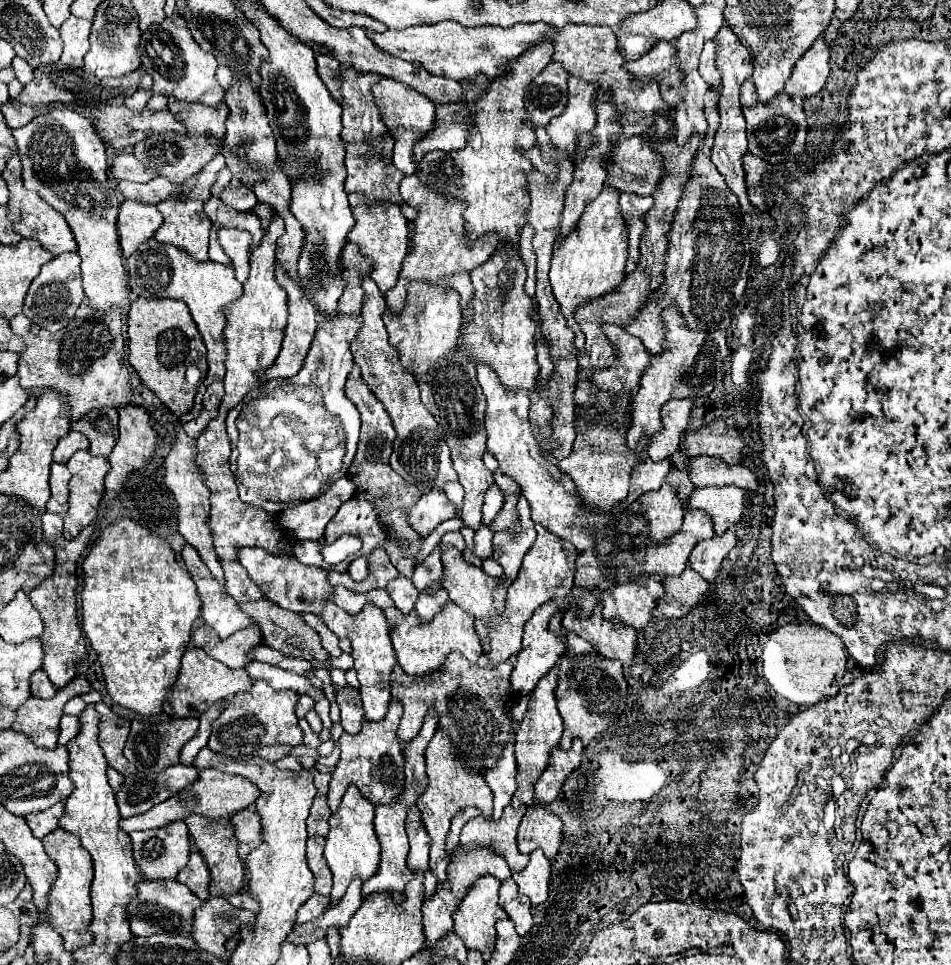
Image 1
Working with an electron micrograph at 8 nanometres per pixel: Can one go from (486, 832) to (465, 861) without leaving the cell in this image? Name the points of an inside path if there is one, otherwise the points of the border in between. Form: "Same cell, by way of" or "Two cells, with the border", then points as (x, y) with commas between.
Two cells, with the border (460, 845), (465, 850), (490, 849), (494, 851), (504, 858), (513, 873)

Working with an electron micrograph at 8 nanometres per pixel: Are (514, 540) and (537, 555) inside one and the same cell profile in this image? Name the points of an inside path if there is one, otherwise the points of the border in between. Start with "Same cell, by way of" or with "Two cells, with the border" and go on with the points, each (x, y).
Two cells, with the border (500, 580), (499, 587), (495, 589), (493, 595), (497, 611), (503, 613), (508, 586), (516, 580), (526, 552), (536, 541), (537, 530), (535, 524)

